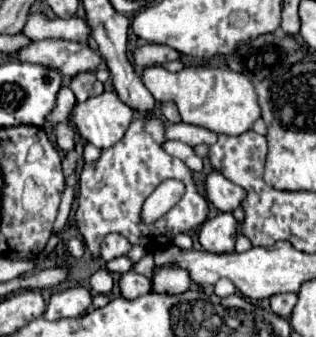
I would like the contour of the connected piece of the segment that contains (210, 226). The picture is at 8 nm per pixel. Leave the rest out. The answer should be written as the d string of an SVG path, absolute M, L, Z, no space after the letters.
M219 213L207 219L199 231L199 243L211 253L231 253L235 251L237 221L231 213Z

